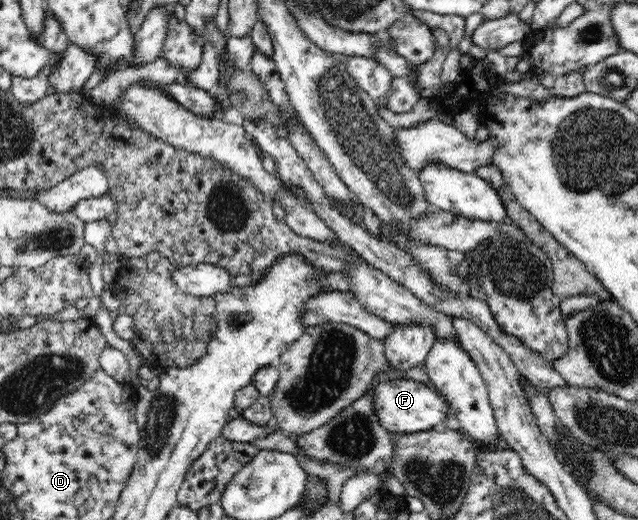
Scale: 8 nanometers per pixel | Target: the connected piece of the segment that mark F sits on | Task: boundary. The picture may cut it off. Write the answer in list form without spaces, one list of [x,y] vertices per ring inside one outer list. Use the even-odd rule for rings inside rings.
[[[391,378],[381,382],[375,388],[375,411],[383,427],[399,434],[441,428],[452,413],[448,402],[437,389],[409,378]]]

